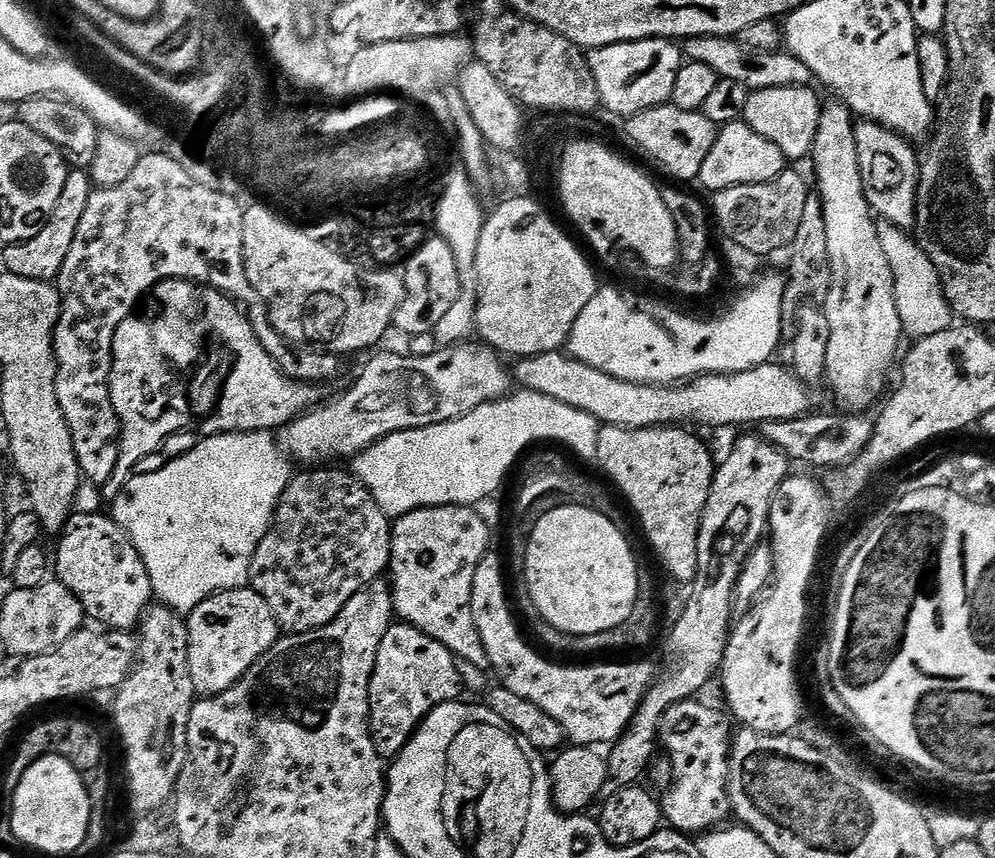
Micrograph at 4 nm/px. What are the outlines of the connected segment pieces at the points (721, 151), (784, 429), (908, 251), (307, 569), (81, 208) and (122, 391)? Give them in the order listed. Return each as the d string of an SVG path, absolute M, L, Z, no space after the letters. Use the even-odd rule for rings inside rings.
M735 120L723 125L717 131L714 146L710 146L710 154L706 154L706 162L702 162L698 184L701 184L708 194L715 194L730 186L770 182L782 175L785 170L786 161L782 150L778 150L774 142L762 138L758 130L754 130L743 120Z
M811 413L794 420L764 423L760 426L760 435L779 448L791 461L802 460L818 468L842 464L846 466L864 452L866 445L869 444L873 434L873 421L864 414L837 413Z
M880 220L876 229L878 242L882 242L882 251L886 254L886 262L890 264L892 271L894 302L898 308L898 318L904 327L904 336L921 340L930 334L942 334L942 330L953 327L952 307L944 297L940 275L928 253L905 229L894 226L889 220Z
M320 466L315 470L304 470L308 472L297 471L293 475L291 482L288 483L286 490L282 494L280 505L276 508L274 523L262 538L262 542L258 542L258 550L252 559L248 584L255 592L262 594L262 598L266 598L266 606L270 606L270 610L274 614L278 626L288 634L318 630L322 626L329 624L342 610L342 606L346 606L346 602L350 602L350 598L354 598L354 594L358 594L368 584L381 579L389 571L392 563L393 521L384 513L382 506L378 506L378 502L374 502L370 490L366 490L364 483L357 480L351 471L345 470L345 472L339 472L336 468L339 467Z
M69 171L66 186L62 186L62 198L58 198L58 206L54 206L46 226L42 226L42 230L38 230L34 238L24 240L21 244L3 245L3 271L18 274L18 278L55 281L60 275L62 265L66 263L66 254L70 254L70 245L74 242L74 234L78 234L78 225L82 222L82 213L86 210L86 202L90 202L92 191L94 185L87 171Z
M164 280L152 289L143 308L144 316L133 314L122 321L114 334L114 342L112 343L112 373L108 379L108 389L110 390L110 402L120 419L120 453L118 454L118 466L114 466L114 474L110 474L110 478L106 478L106 482L102 485L102 496L105 501L116 500L118 494L122 494L122 490L132 481L132 477L137 471L136 464L142 463L147 456L154 455L163 446L164 440L170 439L175 432L190 427L192 420L201 420L205 428L203 431L208 434L272 432L283 429L285 424L301 416L303 412L309 412L311 408L325 403L326 395L324 396L323 387L320 384L307 384L301 380L292 380L286 374L282 374L282 370L274 362L274 358L270 358L270 354L266 354L262 342L258 342L258 338L240 305L231 296L225 296L217 288L209 288L206 284L197 284L194 280ZM159 360L164 360L164 364L168 368L155 368L152 364L158 363Z

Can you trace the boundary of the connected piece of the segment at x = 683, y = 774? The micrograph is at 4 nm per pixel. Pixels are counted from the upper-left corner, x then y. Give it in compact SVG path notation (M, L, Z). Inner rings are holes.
M696 698L678 701L670 713L676 724L669 723L662 732L662 748L668 751L672 767L672 785L662 795L662 816L675 831L685 834L715 830L732 812L728 801L728 753L734 728L728 725L729 717L723 711L700 702Z

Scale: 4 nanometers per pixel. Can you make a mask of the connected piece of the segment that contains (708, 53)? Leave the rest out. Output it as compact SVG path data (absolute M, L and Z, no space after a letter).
M713 36L690 38L683 41L682 52L688 60L702 62L702 66L710 66L710 70L714 70L714 74L718 74L721 80L742 82L742 86L746 86L749 92L770 90L774 86L807 88L814 80L810 66L806 66L802 58L793 56L787 50L779 52L754 50L739 38L714 38Z

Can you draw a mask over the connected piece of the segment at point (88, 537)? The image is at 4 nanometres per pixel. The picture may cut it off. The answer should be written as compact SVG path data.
M76 512L68 519L64 531L58 537L60 545L54 552L54 576L61 584L64 584L82 602L85 617L89 621L97 620L97 625L108 630L128 632L139 625L145 610L150 607L154 600L150 574L146 570L146 562L138 554L134 542L125 532L117 526L111 515L95 512L94 514L82 514Z

